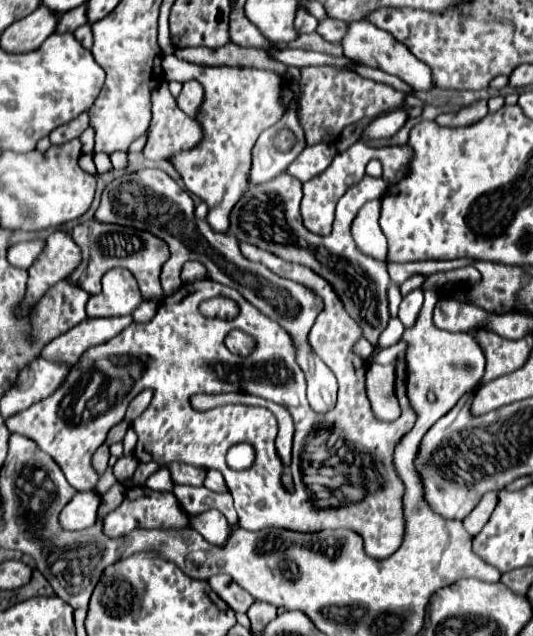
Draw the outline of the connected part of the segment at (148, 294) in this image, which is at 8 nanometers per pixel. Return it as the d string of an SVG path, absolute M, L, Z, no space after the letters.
M95 219L79 223L73 229L71 237L81 247L83 261L73 271L73 275L69 279L73 283L77 283L81 289L85 289L89 295L99 293L101 277L111 267L125 267L125 269L129 269L135 275L143 299L157 299L157 301L161 301L165 297L163 287L159 283L159 273L161 273L161 265L169 259L169 245L161 237L155 237L153 233L139 231L139 229L133 229L133 227L99 223Z

